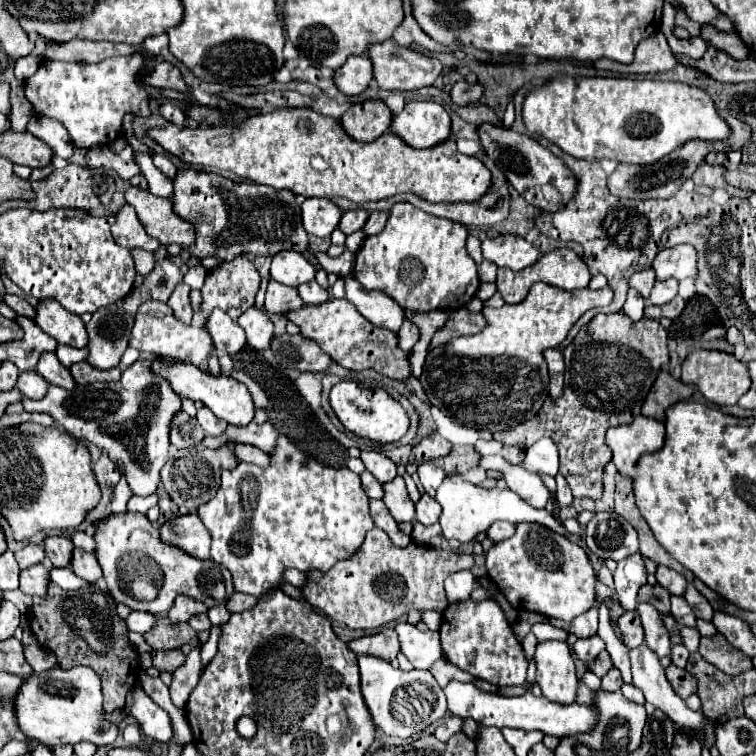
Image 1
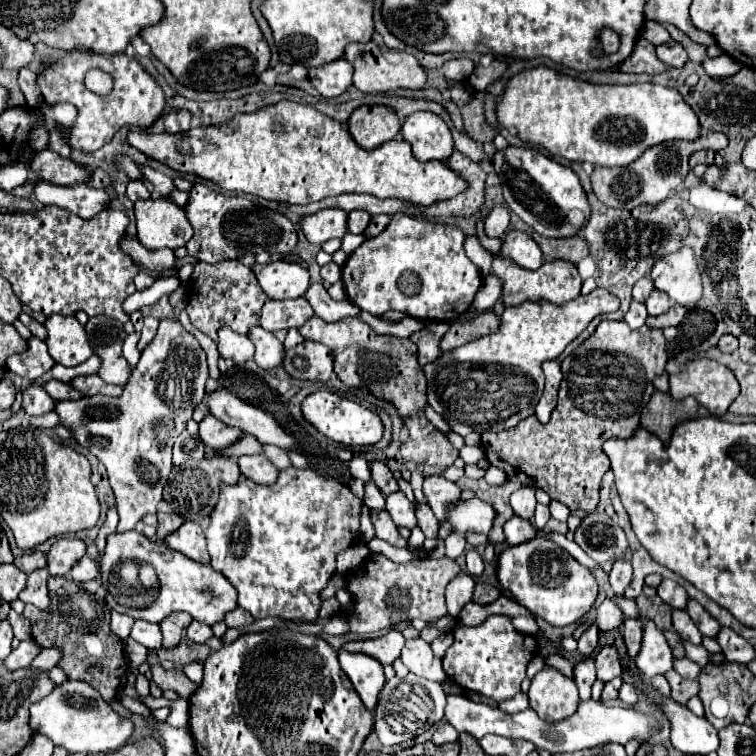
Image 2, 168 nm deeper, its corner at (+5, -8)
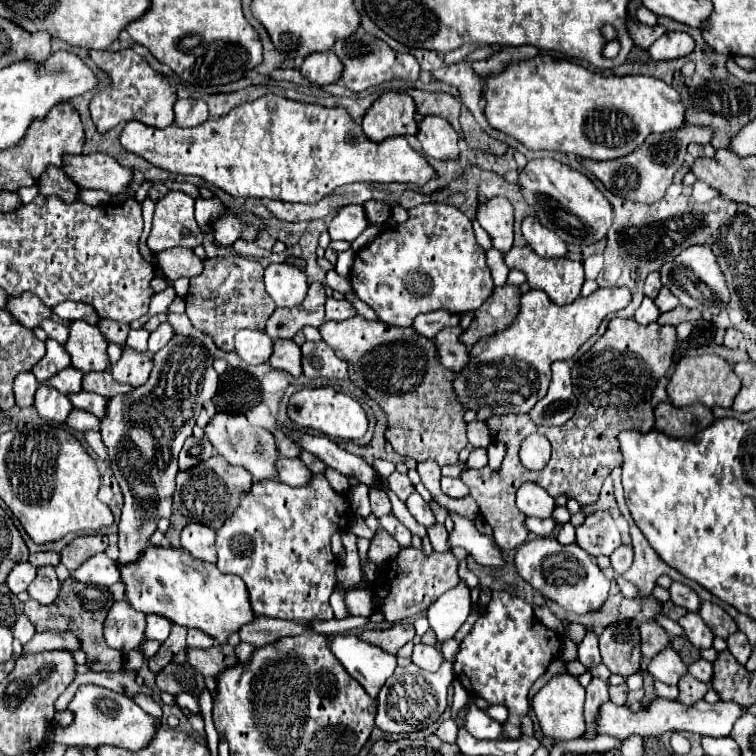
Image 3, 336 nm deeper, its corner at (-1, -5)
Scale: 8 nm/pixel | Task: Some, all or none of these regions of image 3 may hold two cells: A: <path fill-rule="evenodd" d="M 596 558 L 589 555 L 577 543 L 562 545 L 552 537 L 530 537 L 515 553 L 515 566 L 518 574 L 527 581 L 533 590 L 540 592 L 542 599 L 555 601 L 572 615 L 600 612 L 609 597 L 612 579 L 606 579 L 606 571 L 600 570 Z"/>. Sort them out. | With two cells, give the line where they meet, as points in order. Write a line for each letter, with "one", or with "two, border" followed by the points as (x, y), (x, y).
A: one

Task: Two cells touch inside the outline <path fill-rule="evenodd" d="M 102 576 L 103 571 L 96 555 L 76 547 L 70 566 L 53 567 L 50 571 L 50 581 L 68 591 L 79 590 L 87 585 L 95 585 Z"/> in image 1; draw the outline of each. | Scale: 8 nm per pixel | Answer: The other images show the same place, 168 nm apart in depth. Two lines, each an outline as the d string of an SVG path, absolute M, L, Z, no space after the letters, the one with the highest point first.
M75 547L70 568L72 568L76 576L84 578L88 585L95 585L103 576L103 571L101 566L99 566L96 555L81 548Z
M70 566L63 568L53 567L50 571L50 581L54 582L63 590L75 591L88 585L88 582L80 576L76 576Z

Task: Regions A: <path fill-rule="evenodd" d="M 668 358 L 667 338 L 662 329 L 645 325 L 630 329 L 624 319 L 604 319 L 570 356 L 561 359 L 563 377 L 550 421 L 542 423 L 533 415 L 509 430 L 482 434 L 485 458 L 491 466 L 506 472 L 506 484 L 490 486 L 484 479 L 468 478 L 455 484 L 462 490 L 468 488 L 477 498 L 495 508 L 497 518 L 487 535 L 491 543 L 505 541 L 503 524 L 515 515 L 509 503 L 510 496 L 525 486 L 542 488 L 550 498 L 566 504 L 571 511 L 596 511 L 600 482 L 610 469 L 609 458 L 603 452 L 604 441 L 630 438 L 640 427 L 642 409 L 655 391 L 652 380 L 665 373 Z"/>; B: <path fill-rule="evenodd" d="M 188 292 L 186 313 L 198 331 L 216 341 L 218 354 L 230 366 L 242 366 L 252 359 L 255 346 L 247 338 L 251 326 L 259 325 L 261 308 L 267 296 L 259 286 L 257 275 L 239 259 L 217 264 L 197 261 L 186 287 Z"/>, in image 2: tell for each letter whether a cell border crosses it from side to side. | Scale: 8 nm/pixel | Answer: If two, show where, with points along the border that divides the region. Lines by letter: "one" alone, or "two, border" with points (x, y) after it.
A: one
B: two, border (246, 335), (234, 331), (228, 326), (222, 326), (216, 333), (216, 341)

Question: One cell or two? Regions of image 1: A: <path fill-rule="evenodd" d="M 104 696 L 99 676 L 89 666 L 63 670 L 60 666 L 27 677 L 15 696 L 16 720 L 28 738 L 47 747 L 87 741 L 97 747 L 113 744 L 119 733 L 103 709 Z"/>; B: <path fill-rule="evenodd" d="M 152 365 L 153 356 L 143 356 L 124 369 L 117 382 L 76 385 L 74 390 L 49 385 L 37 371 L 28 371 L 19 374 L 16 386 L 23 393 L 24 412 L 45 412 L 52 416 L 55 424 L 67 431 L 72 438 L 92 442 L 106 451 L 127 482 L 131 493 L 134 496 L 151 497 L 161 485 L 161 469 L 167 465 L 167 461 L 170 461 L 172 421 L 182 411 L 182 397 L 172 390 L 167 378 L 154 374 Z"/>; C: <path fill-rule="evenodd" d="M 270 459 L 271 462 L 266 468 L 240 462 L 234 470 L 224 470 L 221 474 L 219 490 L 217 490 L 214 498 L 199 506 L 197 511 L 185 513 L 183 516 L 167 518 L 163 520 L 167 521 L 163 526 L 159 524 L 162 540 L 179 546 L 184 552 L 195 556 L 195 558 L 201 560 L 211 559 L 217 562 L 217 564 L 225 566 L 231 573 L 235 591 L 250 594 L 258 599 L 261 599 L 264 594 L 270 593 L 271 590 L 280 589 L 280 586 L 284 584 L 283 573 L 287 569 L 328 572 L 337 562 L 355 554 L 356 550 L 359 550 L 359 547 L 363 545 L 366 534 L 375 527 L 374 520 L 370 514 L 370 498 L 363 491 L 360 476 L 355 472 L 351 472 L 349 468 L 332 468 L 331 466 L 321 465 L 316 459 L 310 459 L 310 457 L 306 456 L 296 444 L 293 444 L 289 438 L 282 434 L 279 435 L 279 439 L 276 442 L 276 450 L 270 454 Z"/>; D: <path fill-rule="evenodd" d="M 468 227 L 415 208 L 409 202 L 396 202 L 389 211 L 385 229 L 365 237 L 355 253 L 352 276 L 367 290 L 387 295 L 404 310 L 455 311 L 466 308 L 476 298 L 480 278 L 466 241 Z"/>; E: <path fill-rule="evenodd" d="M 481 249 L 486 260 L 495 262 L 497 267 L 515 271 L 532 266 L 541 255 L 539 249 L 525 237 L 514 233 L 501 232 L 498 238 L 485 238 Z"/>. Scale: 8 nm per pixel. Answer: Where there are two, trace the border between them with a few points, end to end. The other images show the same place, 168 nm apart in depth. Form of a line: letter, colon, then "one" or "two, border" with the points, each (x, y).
A: one
B: two, border (49, 385), (46, 393), (40, 399), (35, 400), (23, 397)
C: two, border (195, 511), (209, 532), (211, 538), (209, 555), (211, 558)
D: one
E: one

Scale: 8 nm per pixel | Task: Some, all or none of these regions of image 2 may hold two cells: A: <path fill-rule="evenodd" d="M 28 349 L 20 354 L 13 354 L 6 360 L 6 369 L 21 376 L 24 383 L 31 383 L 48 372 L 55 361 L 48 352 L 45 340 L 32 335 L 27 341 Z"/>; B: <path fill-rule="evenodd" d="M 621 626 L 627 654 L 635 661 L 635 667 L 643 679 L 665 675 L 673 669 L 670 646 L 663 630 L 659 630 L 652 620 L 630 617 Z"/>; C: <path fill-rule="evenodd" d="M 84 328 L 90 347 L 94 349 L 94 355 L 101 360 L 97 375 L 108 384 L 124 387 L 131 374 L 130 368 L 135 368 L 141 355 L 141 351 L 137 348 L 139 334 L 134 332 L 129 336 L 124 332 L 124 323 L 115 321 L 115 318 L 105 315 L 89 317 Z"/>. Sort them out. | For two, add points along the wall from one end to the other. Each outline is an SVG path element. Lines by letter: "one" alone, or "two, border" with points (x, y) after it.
A: one
B: two, border (641, 619), (643, 625), (642, 639), (634, 659)
C: two, border (128, 335), (122, 345), (122, 354), (130, 367)

